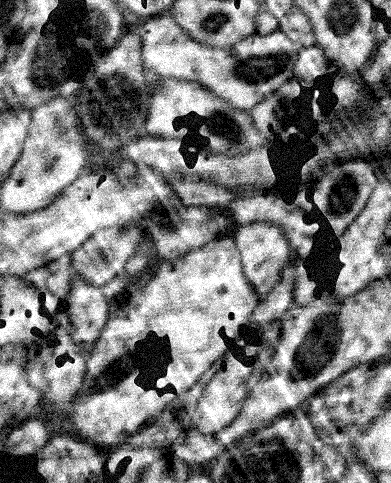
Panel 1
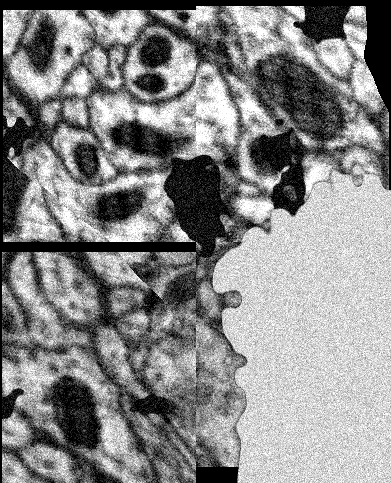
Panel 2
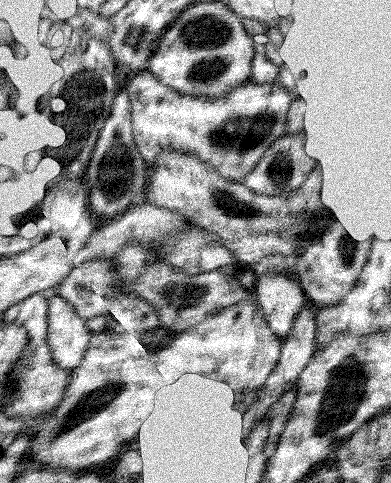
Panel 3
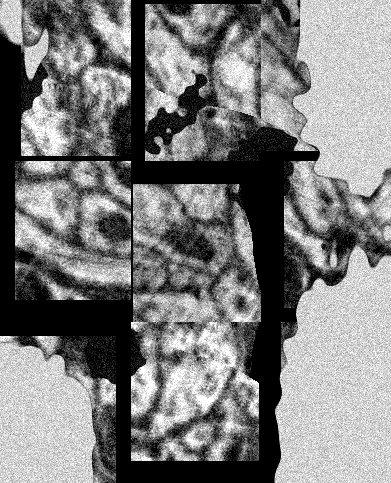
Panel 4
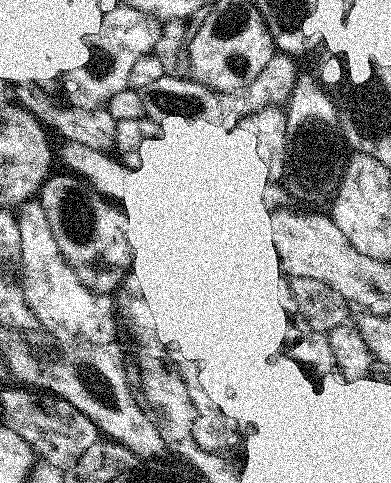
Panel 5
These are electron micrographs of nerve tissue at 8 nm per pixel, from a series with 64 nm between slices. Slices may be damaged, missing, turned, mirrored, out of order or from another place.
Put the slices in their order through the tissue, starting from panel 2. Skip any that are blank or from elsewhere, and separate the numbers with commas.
2, 3, 1, 5, 4

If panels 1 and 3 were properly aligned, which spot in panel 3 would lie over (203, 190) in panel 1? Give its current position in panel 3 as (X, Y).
(212, 256)

